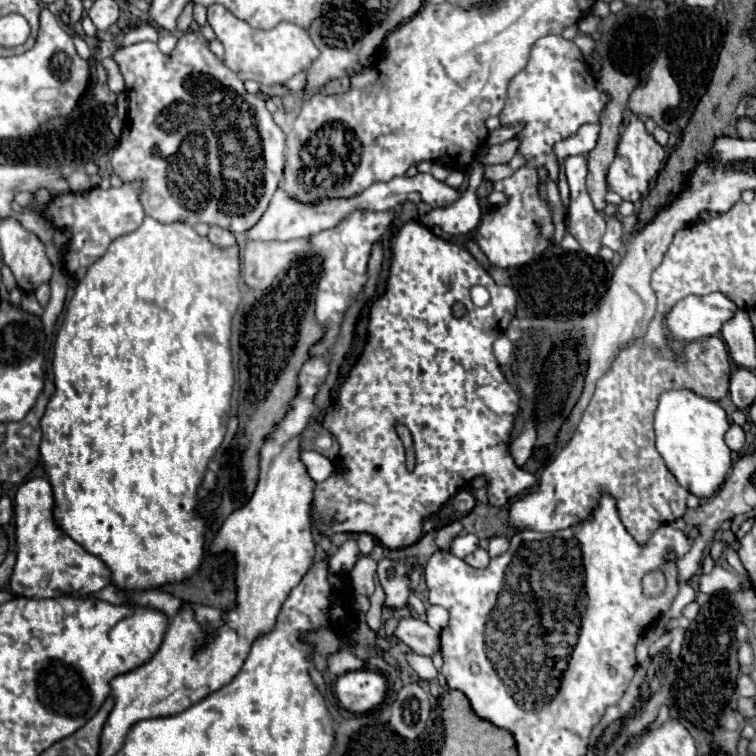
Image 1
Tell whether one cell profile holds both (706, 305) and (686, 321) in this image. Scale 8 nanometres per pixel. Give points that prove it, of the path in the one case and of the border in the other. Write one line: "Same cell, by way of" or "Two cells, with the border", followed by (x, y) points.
Same cell, by way of (697, 316)

